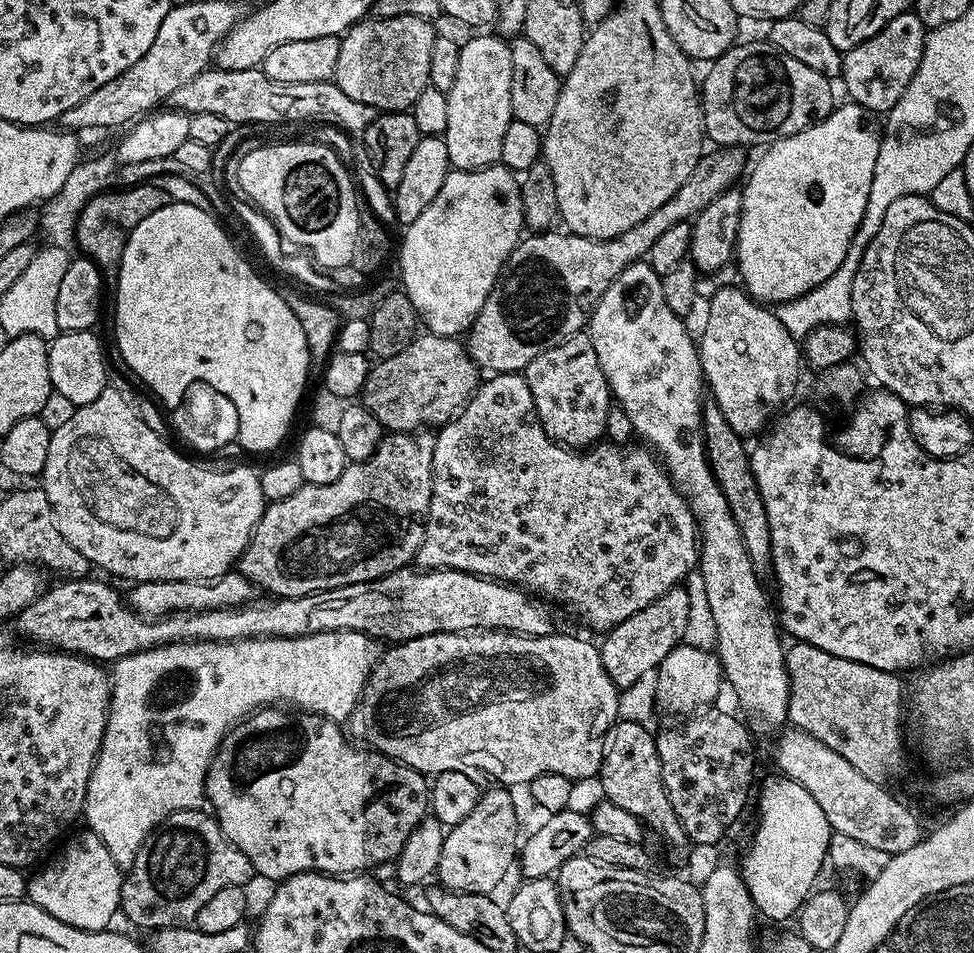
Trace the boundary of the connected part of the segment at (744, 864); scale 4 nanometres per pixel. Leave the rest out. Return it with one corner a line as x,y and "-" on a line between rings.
775,774
764,784
760,792
760,817
756,820
756,829
752,832
752,841
744,852
744,861
739,861
740,876
750,890
750,898
756,903
757,913
768,920
788,920
799,913
805,900
817,887
820,867
825,867
828,858
828,843
832,837
830,822
822,814
822,806
814,802
812,795
798,782
783,774

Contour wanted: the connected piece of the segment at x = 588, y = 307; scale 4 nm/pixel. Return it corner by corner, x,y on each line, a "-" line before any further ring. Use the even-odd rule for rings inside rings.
717,147
712,151
700,157
698,166
694,166
694,174
690,174
690,178
686,178
686,182
678,186
678,194
674,194
670,202
658,206
654,214
642,218
642,222
626,230
626,234
616,236
612,240
591,240
585,236
574,236
567,230
559,230
560,232
549,230
525,235
510,254
508,263
500,271
500,279
490,290
478,318
466,333
468,353
478,369
489,368
487,371
492,374
523,373
524,367
534,362
534,358
538,358
542,350
550,350
550,346
558,346
566,342
566,338
577,335
587,325
592,309
602,298
602,294
606,294
606,290
612,285
614,278
622,274
622,270
648,257
650,246
654,246
654,241
669,226
674,226
683,220
691,221
702,210
706,210
706,206
714,202
714,198
718,198
727,188
733,187
740,175
740,179
745,175
744,148

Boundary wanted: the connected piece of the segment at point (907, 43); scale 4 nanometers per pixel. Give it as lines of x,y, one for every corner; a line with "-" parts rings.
909,10
898,14
874,38
854,46
843,53
844,67
842,81
848,91
847,99
854,104
861,104
873,114
886,114
902,98
906,86
914,78
924,53
926,29
917,18
915,11

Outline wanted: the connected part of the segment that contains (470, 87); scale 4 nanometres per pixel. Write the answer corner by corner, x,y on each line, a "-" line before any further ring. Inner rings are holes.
476,34
472,39
465,39
458,54
458,75
454,77
454,86
447,92
446,130
443,138
446,150
450,153
452,168
457,172
473,172
479,168
489,168
497,163
502,154
502,138
506,126
512,121
510,106
510,50
511,43
499,35

